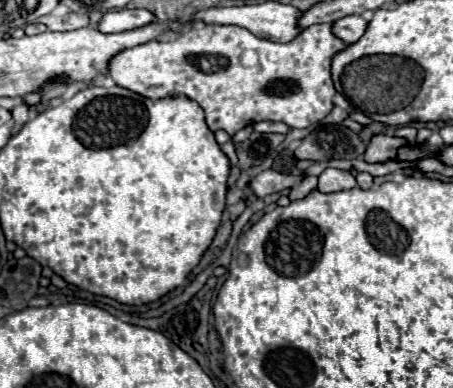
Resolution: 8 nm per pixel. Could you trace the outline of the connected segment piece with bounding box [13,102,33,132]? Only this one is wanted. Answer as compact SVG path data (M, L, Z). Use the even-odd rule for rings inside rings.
M21 102L19 106L15 106L15 108L13 108L15 132L17 132L17 130L19 130L19 128L21 128L21 126L23 126L23 124L25 124L29 118L31 118L31 114L33 114L33 112L31 112L31 108L29 108L25 102Z

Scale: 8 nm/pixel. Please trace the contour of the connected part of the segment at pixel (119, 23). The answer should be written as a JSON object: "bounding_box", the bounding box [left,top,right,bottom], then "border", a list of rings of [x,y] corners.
{"bounding_box":[99,10,157,32],"border":[[[115,10],[103,16],[99,22],[99,32],[125,32],[147,26],[151,22],[157,22],[157,18],[149,10]]]}

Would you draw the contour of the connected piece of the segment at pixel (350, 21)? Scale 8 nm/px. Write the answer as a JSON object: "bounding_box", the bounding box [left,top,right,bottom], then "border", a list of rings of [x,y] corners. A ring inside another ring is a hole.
{"bounding_box":[331,14,367,44],"border":[[[353,14],[353,16],[343,16],[343,18],[335,20],[331,24],[331,30],[339,40],[351,44],[351,40],[359,40],[359,36],[363,36],[365,26],[367,26],[367,20],[363,16]]]}

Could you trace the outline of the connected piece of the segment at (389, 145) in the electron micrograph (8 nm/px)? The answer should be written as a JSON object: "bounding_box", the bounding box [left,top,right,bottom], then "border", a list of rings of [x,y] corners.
{"bounding_box":[365,134,409,162],"border":[[[375,134],[371,138],[371,142],[365,148],[365,162],[387,162],[387,160],[395,160],[397,156],[397,148],[409,144],[403,138],[393,138],[393,136],[385,136],[385,134]]]}

